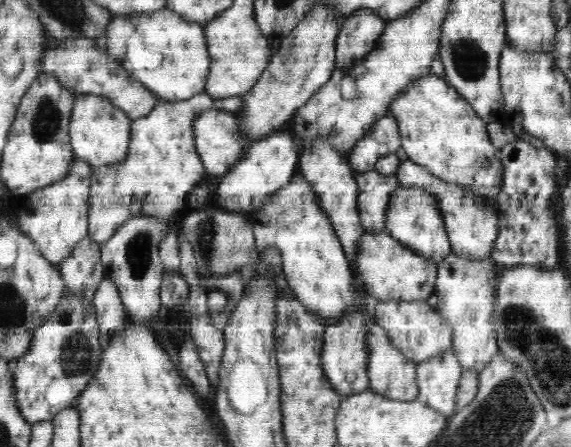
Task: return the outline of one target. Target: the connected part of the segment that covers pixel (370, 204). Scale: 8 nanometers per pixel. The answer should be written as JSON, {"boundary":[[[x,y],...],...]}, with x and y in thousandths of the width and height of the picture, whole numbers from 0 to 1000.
{"boundary":[[[660,380],[620,385],[627,412],[629,490],[636,515],[662,521],[674,510],[674,483],[681,465],[683,441],[701,421],[695,391],[671,391]]]}

